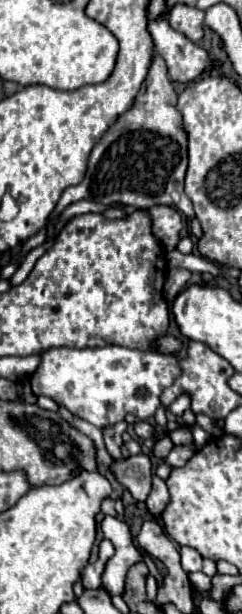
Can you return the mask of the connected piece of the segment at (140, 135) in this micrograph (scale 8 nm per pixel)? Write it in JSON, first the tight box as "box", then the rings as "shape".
{"box":[54,55,194,217],"shape":[[[156,55],[134,107],[106,131],[100,143],[96,143],[90,153],[82,183],[68,187],[62,193],[54,215],[64,211],[70,203],[88,199],[100,205],[120,201],[136,209],[176,205],[176,209],[180,209],[186,217],[194,217],[192,203],[184,193],[184,175],[188,169],[188,135],[182,113],[176,111],[176,99],[178,95],[168,77],[166,63],[160,55]]]}

